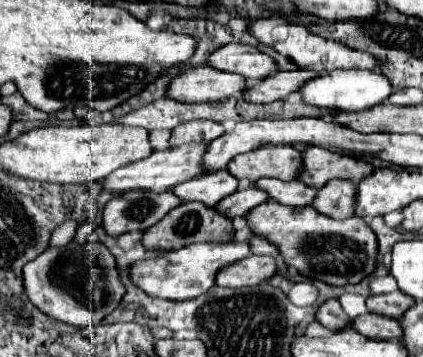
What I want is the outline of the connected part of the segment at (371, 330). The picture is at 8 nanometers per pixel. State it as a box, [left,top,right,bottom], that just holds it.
[351,314,403,340]

